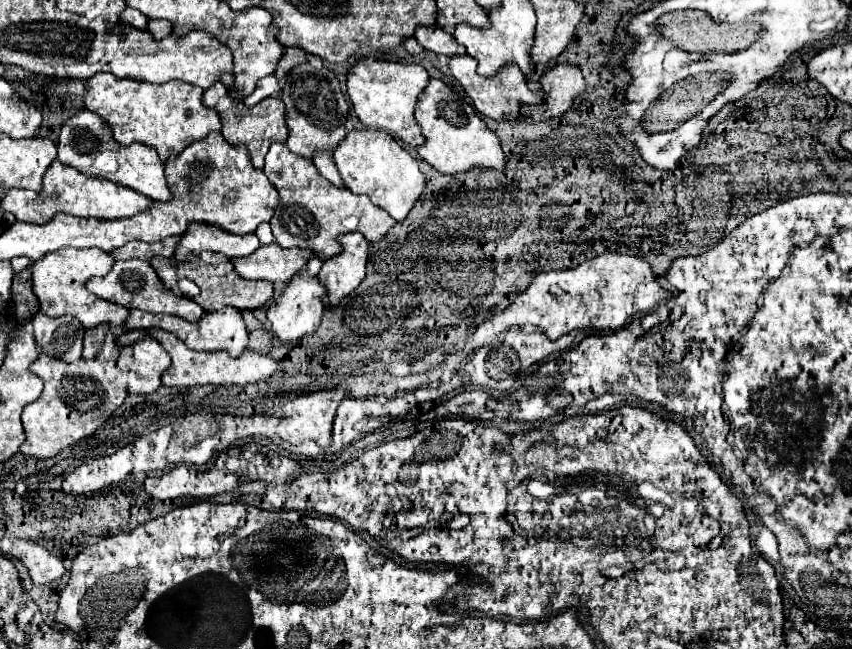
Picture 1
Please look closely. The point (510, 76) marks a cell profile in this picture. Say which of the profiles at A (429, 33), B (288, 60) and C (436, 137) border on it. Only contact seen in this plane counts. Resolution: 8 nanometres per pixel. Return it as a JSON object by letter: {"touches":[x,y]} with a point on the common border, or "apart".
{"A":{"touches":[455,54]},"B":"apart","C":{"touches":[471,104]}}

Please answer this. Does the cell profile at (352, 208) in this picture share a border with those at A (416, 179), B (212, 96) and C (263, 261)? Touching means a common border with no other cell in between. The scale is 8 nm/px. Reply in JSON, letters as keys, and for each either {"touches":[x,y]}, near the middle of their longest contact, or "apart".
{"A":{"touches":[371,202]},"B":{"touches":[268,151]},"C":{"touches":[295,246]}}

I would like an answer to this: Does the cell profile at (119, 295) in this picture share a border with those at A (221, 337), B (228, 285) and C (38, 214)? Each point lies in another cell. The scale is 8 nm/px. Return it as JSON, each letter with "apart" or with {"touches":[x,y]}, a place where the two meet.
{"A":{"touches":[168,314]},"B":{"touches":[162,281]},"C":"apart"}

